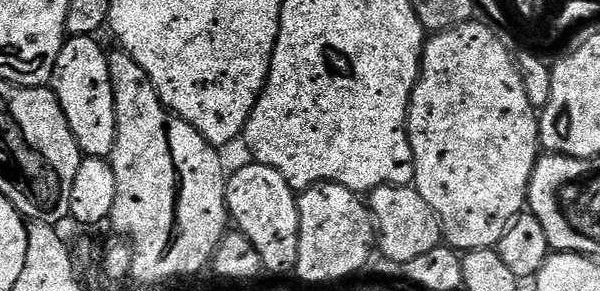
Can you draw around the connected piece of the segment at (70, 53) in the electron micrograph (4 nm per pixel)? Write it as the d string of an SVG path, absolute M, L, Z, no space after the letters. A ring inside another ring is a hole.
M70 36L61 46L57 62L53 64L51 74L51 88L59 103L63 107L63 115L67 115L67 123L77 140L77 146L85 157L112 158L117 134L117 116L115 115L115 95L111 83L109 58L106 50L101 50L101 45L92 36Z

